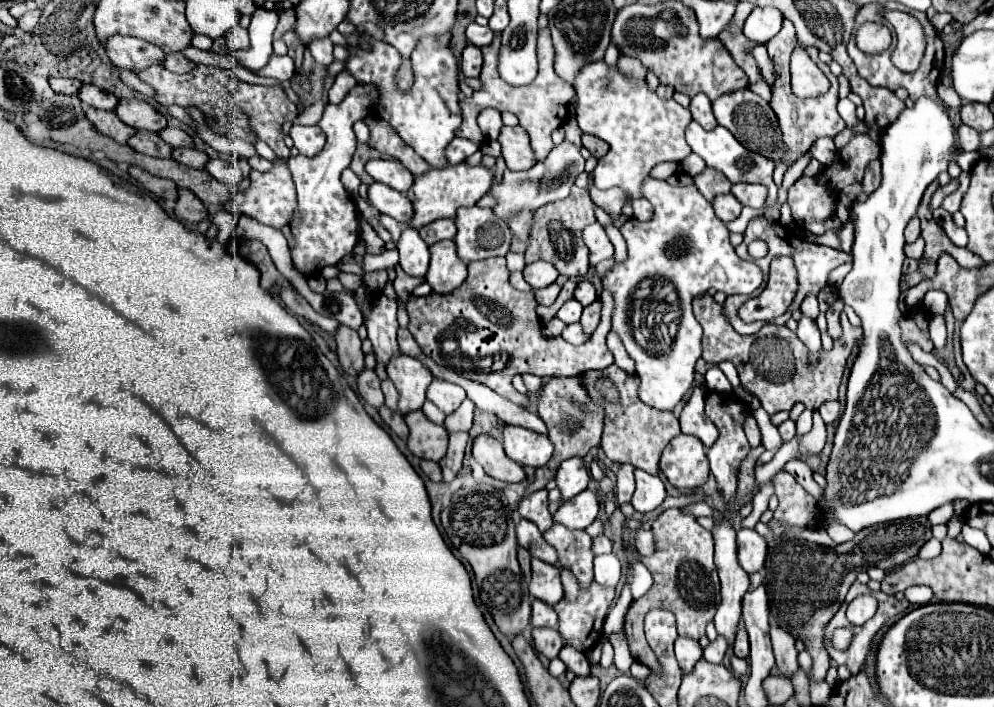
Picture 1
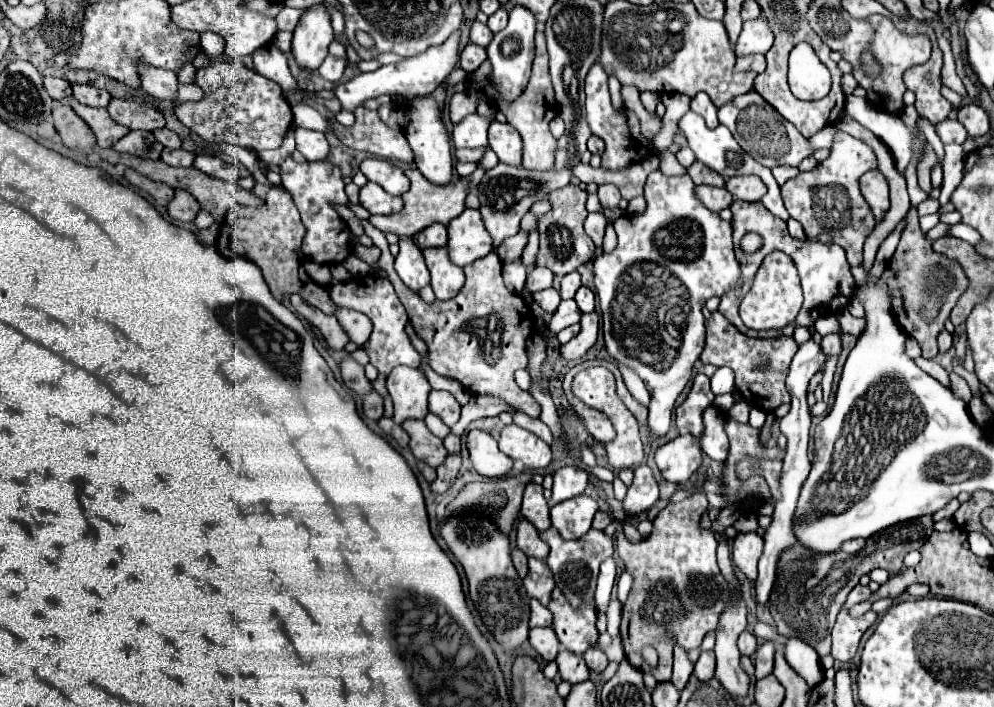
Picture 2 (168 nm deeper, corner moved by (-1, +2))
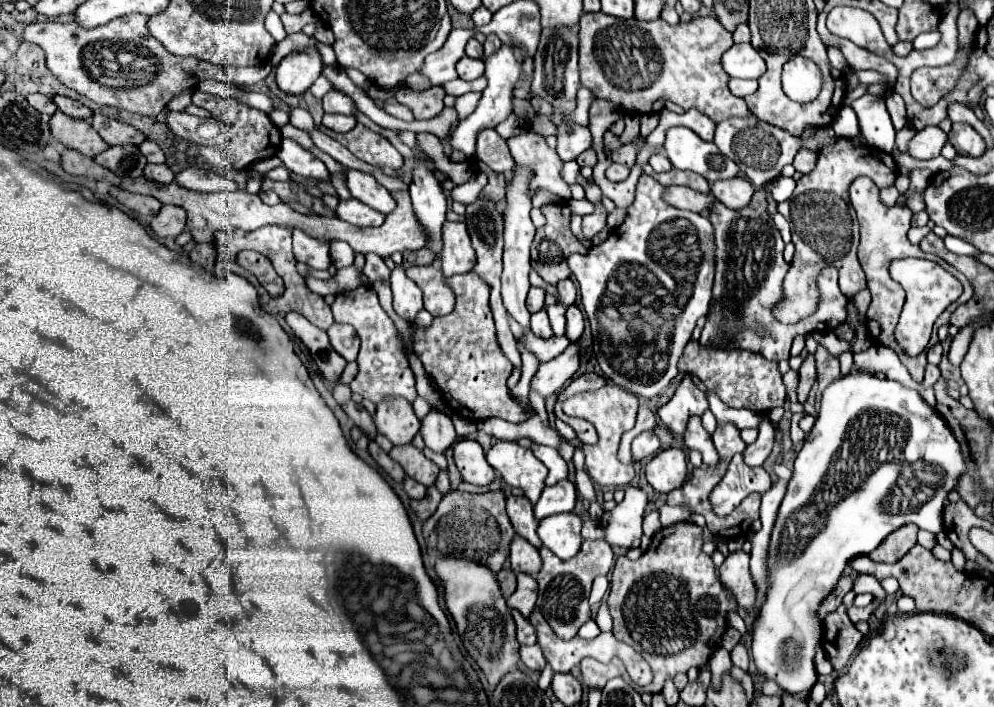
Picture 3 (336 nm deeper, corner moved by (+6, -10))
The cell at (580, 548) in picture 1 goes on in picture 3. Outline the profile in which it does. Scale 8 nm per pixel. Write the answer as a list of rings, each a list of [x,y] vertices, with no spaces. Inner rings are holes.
[[[584,540],[580,552],[570,560],[560,560],[548,548],[540,548],[542,556],[542,570],[538,572],[538,602],[536,608],[544,614],[550,628],[556,632],[558,638],[570,640],[576,636],[578,628],[590,620],[590,606],[588,594],[596,576],[606,576],[614,564],[612,548],[604,540]]]

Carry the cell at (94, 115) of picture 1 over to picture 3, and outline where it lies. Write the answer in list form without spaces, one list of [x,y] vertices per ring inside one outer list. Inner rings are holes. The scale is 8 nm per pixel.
[[[62,112],[50,118],[50,130],[58,144],[78,150],[84,156],[96,156],[108,148],[108,144],[96,134],[90,120],[74,120]]]

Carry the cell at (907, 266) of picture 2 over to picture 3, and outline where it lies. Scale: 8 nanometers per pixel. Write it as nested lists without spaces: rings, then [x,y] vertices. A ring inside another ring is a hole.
[[[856,178],[856,180],[852,182],[852,186],[850,186],[850,202],[852,202],[852,206],[854,206],[856,214],[858,214],[858,222],[860,222],[858,260],[860,260],[860,266],[862,266],[862,270],[864,270],[864,274],[866,274],[868,290],[870,290],[870,294],[872,294],[872,302],[870,302],[870,308],[868,308],[868,314],[866,314],[866,328],[868,328],[870,336],[872,336],[878,344],[896,350],[900,361],[908,368],[910,376],[912,376],[916,382],[922,382],[924,370],[926,370],[927,365],[927,351],[939,342],[938,329],[940,326],[949,324],[952,312],[954,312],[960,304],[964,304],[972,298],[974,294],[973,288],[967,278],[946,261],[938,256],[934,256],[934,254],[924,254],[918,246],[912,246],[912,244],[908,242],[906,232],[911,228],[912,210],[908,207],[886,206],[886,204],[882,204],[882,200],[880,200],[880,190],[878,190],[878,186],[876,186],[870,178]],[[908,257],[927,259],[940,264],[946,271],[960,280],[963,285],[962,295],[956,302],[948,307],[948,310],[945,310],[938,317],[933,326],[927,347],[914,358],[904,356],[902,350],[898,348],[896,340],[894,340],[894,328],[896,328],[896,324],[898,324],[898,316],[900,316],[900,310],[902,310],[902,304],[904,304],[904,290],[902,290],[902,286],[900,286],[898,282],[894,282],[894,280],[890,278],[890,272],[888,272],[892,260]]]

